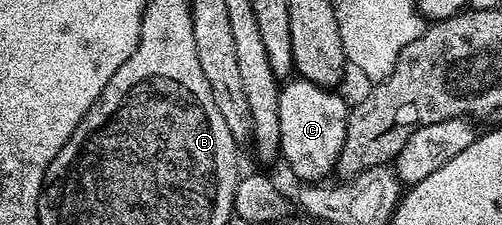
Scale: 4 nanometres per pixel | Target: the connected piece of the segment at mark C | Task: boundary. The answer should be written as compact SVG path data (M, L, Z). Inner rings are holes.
M293 79L282 88L279 95L280 156L283 161L285 157L290 171L301 180L299 182L321 183L328 173L336 170L337 160L343 151L343 139L347 135L350 112L350 106L345 106L337 91L316 85L314 81Z

